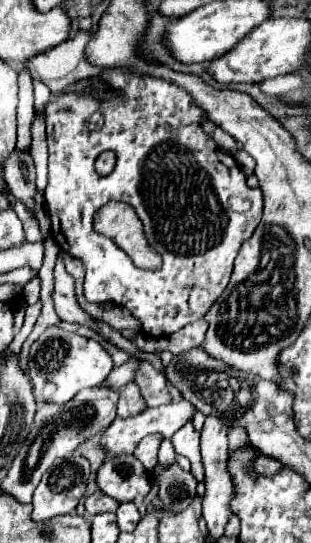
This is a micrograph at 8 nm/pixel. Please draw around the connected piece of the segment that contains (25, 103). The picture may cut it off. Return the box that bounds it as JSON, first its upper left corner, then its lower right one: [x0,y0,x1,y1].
[17,69,33,149]

